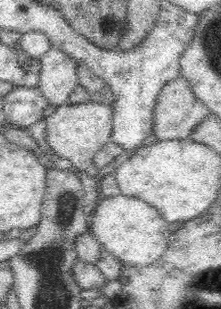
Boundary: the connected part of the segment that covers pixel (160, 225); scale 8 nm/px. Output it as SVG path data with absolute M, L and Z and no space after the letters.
M122 193L98 198L97 206L90 215L89 228L102 249L121 263L138 268L151 265L162 257L171 235L170 226L154 207L138 197L128 197Z

